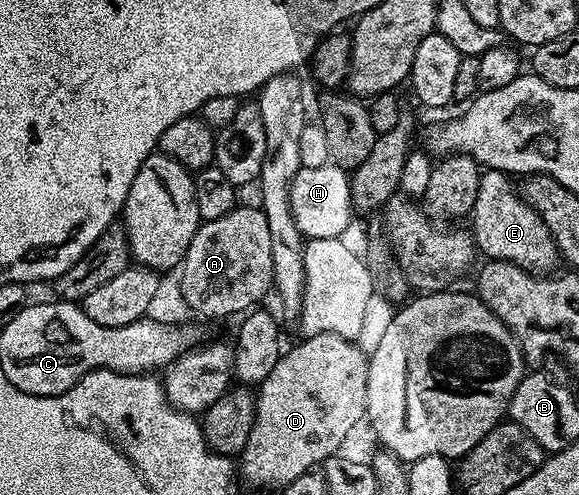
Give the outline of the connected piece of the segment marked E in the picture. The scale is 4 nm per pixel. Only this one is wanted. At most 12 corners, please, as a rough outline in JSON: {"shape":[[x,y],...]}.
{"shape":[[483,170],[472,212],[487,260],[550,273],[560,252],[511,176]]}

